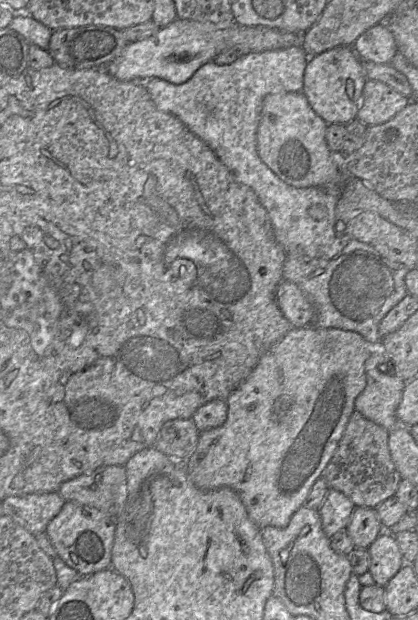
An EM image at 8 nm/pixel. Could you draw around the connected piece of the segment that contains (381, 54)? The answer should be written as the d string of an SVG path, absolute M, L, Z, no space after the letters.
M388 19L365 30L352 48L363 62L390 64L397 53L397 46Z

